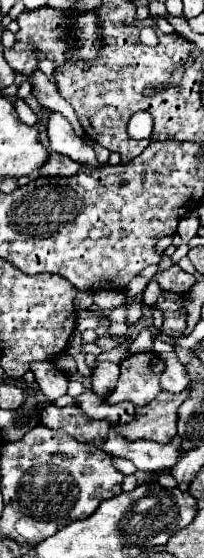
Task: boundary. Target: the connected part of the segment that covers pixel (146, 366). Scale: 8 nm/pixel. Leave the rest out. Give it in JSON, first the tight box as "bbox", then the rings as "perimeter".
{"bbox":[105,352,165,406],"perimeter":[[[153,352],[131,354],[121,362],[121,376],[115,390],[105,398],[107,404],[117,404],[123,400],[133,402],[135,406],[149,404],[161,392],[161,372],[165,362]]]}

